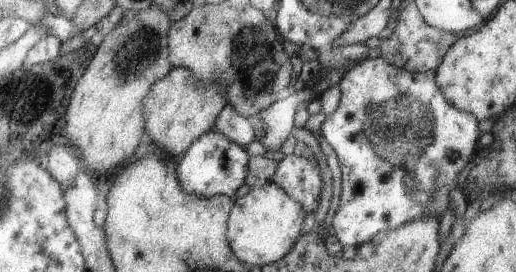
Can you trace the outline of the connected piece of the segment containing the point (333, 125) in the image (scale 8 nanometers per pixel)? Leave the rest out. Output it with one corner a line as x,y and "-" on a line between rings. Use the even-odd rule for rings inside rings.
383,57
368,58
364,62
351,68
343,80
338,84
342,90
342,99
339,108
333,114
327,115
326,121
321,126
322,136
326,139
328,144
333,148
338,160
340,161
340,169
342,174
340,194
340,202
338,210
335,212
331,222
334,234
339,237
341,244
344,247
354,246
359,247
365,242
369,242
373,236
377,236
381,231
392,231
401,225
425,218
425,216
435,216
435,218
442,218
443,212
450,208
449,192
453,188
457,188
459,174
464,170
467,164
471,163
473,154
477,153
479,147
479,137
482,135
479,130
479,120
469,112
459,110
457,106
453,106
447,98
445,93
441,92
441,87
437,86
436,71
414,73
389,64

